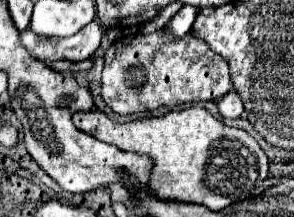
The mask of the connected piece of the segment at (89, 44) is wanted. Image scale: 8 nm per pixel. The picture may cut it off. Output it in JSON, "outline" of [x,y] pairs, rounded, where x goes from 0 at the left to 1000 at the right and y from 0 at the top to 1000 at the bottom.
{"outline":[[[299,106],[286,143],[265,143],[245,171],[224,180],[143,180],[116,161],[102,134],[68,152],[75,207],[95,226],[95,244],[116,272],[136,272],[150,290],[231,272],[231,281],[286,281],[320,253],[320,235],[340,217],[347,189],[347,134],[333,106]]]}

